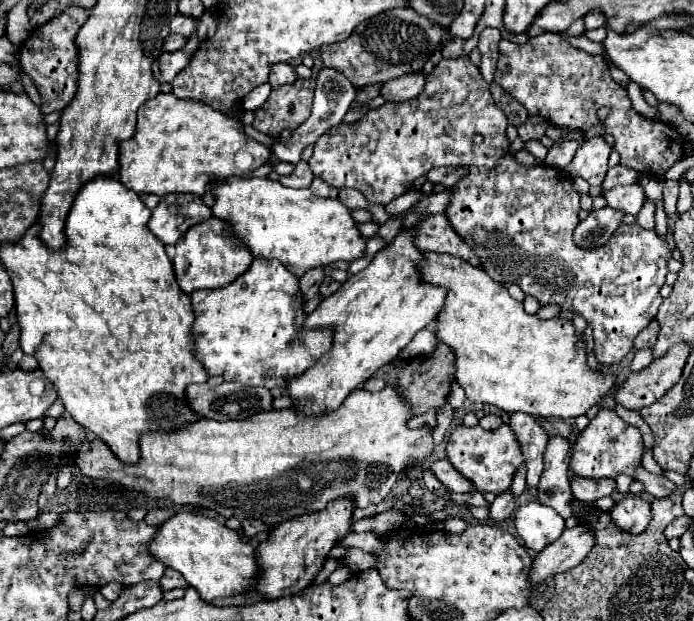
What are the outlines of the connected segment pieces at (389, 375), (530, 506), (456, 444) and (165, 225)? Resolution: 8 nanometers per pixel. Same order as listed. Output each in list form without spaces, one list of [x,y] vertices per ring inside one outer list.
[[[438,344],[436,350],[428,356],[416,356],[412,360],[408,360],[402,368],[394,368],[390,364],[382,366],[380,370],[376,370],[376,374],[372,378],[368,378],[364,382],[364,388],[370,392],[378,392],[388,384],[396,384],[402,392],[402,396],[406,398],[406,402],[412,406],[414,414],[424,414],[428,408],[440,408],[446,402],[446,396],[450,392],[450,384],[454,380],[456,368],[456,354],[450,350],[448,344]]]
[[[528,502],[520,506],[514,514],[514,526],[518,536],[524,540],[524,546],[536,552],[558,540],[566,528],[564,518],[540,502]]]
[[[502,424],[498,430],[492,430],[492,432],[480,426],[474,426],[474,428],[456,426],[448,440],[446,454],[450,464],[474,484],[476,492],[482,492],[482,494],[486,492],[502,494],[504,490],[508,490],[516,468],[522,464],[520,444],[516,442],[516,436],[512,434],[508,424]]]
[[[168,194],[168,196],[160,198],[160,204],[152,210],[148,228],[164,244],[176,244],[180,240],[180,236],[184,234],[184,230],[178,232],[184,222],[186,222],[186,230],[188,230],[188,228],[192,228],[192,226],[196,226],[200,222],[210,220],[210,218],[212,218],[212,210],[202,202],[200,196],[196,196],[196,194]]]

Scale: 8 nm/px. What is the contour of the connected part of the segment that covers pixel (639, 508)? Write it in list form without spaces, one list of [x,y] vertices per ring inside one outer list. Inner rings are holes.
[[[628,496],[612,508],[610,518],[622,530],[632,532],[632,534],[640,534],[650,524],[652,512],[650,512],[648,502],[644,502],[642,498],[636,498],[636,496]]]

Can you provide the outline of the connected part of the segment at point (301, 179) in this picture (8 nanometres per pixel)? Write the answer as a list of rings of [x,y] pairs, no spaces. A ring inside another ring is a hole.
[[[302,160],[296,164],[296,170],[290,176],[281,176],[280,184],[288,186],[288,188],[308,188],[312,182],[314,174],[310,170],[308,164],[304,164]]]

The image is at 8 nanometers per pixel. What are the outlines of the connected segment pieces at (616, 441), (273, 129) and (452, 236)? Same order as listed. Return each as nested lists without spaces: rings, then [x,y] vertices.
[[[602,408],[590,424],[578,434],[570,452],[570,474],[582,478],[616,478],[618,474],[634,476],[644,454],[642,434],[636,426],[626,424],[612,408]]]
[[[314,78],[296,80],[294,84],[274,88],[268,100],[254,112],[252,126],[258,132],[264,132],[274,138],[278,138],[284,128],[294,130],[308,118],[312,110],[314,90]]]
[[[432,214],[426,220],[416,224],[416,246],[424,252],[448,252],[460,258],[466,258],[474,266],[480,266],[480,258],[472,250],[468,242],[464,242],[462,236],[454,230],[454,226],[448,222],[446,214]]]

